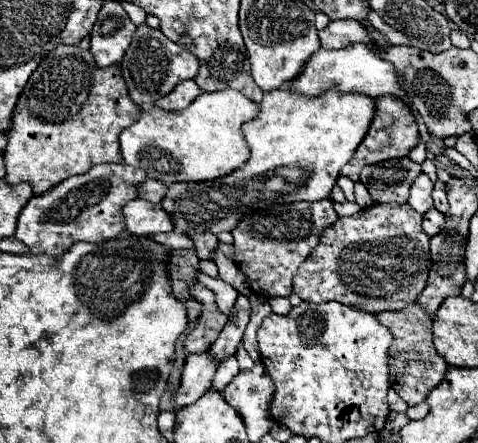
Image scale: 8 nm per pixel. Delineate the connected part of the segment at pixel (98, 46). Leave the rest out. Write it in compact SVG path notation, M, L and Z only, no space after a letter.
M105 2L91 30L91 52L95 62L101 68L121 62L135 30L137 26L117 2Z

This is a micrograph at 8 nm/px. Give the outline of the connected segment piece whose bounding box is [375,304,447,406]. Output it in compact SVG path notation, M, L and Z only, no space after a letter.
M411 304L401 312L379 312L377 320L391 330L393 342L389 346L389 380L391 388L407 402L407 406L417 406L423 402L433 386L437 386L445 378L447 362L437 354L431 342L431 316L421 310L419 304Z

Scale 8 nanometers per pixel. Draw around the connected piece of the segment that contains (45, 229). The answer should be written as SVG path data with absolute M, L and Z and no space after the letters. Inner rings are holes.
M125 162L97 164L87 174L67 178L53 190L33 196L21 210L15 238L27 244L29 252L49 256L63 254L75 242L97 244L113 240L125 230L125 220L121 214L123 206L139 196L137 190L145 178L147 174L143 170L137 170Z

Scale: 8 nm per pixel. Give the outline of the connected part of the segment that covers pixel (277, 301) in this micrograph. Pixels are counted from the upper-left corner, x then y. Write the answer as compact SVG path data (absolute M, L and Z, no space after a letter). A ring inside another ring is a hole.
M275 297L268 300L272 308L272 311L279 314L285 315L292 309L291 303L288 298L285 297Z

